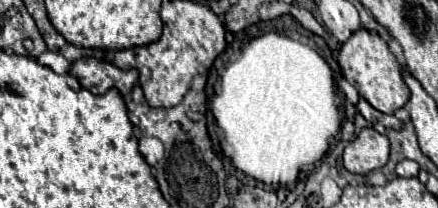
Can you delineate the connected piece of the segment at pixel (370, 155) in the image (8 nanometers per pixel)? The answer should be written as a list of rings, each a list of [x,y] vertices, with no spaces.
[[[373,127],[363,129],[343,151],[345,169],[351,173],[369,173],[389,161],[389,139]]]

